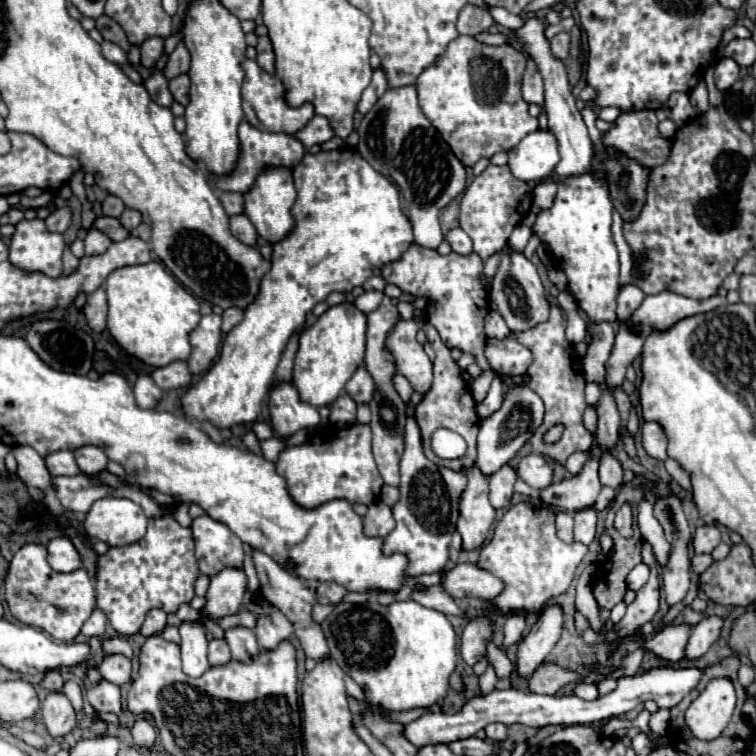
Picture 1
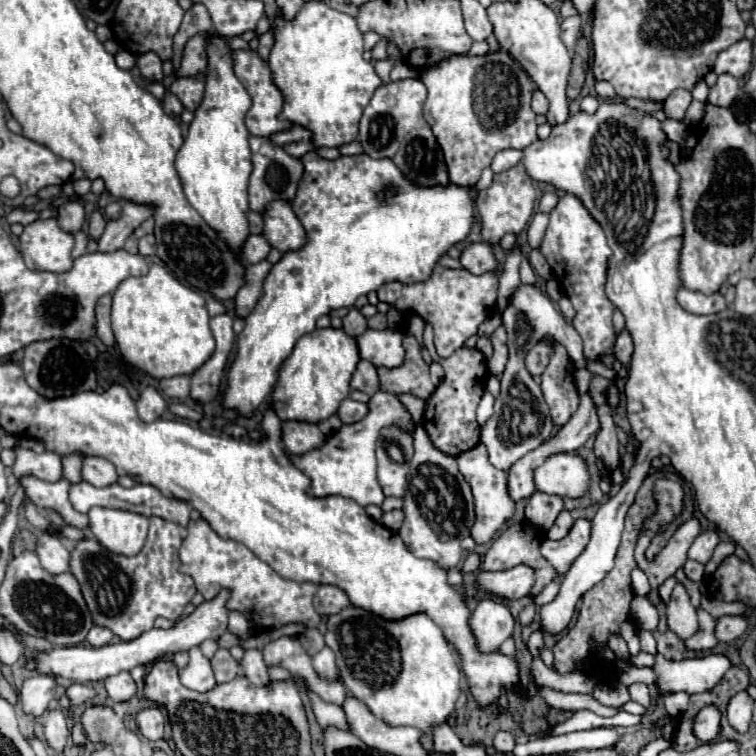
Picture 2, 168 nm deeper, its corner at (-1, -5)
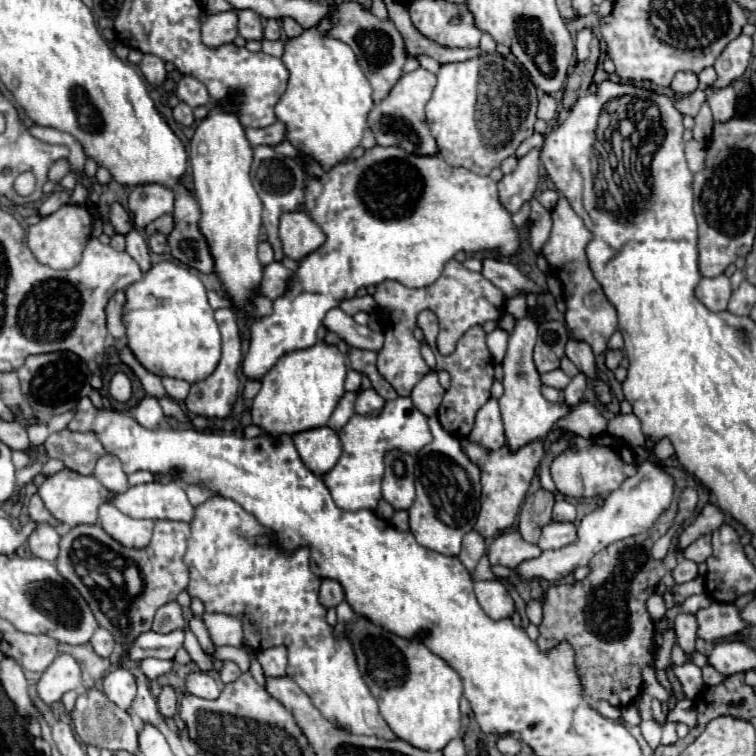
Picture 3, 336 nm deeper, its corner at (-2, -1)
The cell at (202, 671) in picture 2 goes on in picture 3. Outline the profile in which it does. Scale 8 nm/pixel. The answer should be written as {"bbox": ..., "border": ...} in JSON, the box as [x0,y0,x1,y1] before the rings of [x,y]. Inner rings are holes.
{"bbox":[185,672,221,698],"border":[[[191,672],[185,680],[185,686],[187,686],[187,692],[191,692],[199,698],[215,698],[221,692],[217,682],[213,680],[213,676],[207,672]]]}

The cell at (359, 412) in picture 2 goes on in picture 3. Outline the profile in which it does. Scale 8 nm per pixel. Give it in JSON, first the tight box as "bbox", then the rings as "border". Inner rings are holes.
{"bbox":[355,390,385,416],"border":[[[363,390],[357,394],[357,400],[355,400],[355,412],[357,414],[369,414],[369,416],[375,416],[383,410],[383,404],[385,400],[373,390]]]}

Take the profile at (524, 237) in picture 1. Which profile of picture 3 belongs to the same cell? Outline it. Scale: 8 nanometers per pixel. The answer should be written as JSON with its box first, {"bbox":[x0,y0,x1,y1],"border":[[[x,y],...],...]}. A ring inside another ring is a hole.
{"bbox":[505,292,527,318],"border":[[[521,292],[513,298],[507,298],[505,302],[505,312],[509,312],[513,318],[523,318],[527,314],[527,296]]]}

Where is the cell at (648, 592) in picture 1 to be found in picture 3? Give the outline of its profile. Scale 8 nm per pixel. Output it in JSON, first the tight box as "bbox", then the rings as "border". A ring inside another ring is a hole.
{"bbox":[677,502,723,552],"border":[[[709,502],[701,512],[699,516],[683,528],[683,532],[679,534],[679,542],[677,542],[677,552],[683,552],[691,542],[695,542],[699,536],[703,534],[711,534],[715,528],[719,528],[723,524],[723,512],[713,504]]]}

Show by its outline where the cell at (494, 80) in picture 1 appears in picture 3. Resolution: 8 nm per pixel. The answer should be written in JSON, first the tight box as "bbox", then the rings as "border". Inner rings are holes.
{"bbox":[425,54,537,176],"border":[[[481,54],[465,62],[443,64],[425,108],[429,130],[437,140],[443,160],[479,176],[487,176],[535,132],[535,110],[537,88],[527,70],[501,54]]]}

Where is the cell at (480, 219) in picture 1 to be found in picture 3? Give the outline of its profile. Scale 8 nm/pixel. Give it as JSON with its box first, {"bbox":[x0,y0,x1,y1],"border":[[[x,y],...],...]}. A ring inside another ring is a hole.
{"bbox":[499,150,539,214],"border":[[[531,150],[519,158],[517,168],[511,174],[505,174],[499,188],[499,202],[509,214],[515,214],[525,202],[529,202],[537,190],[539,182],[539,150]]]}

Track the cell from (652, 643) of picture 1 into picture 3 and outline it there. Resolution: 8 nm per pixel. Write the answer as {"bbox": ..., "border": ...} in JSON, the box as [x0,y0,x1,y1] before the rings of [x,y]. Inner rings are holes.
{"bbox":[695,602,745,642],"border":[[[713,602],[709,608],[699,610],[695,616],[699,622],[697,636],[705,642],[715,642],[719,638],[733,636],[745,628],[739,610],[733,604]]]}

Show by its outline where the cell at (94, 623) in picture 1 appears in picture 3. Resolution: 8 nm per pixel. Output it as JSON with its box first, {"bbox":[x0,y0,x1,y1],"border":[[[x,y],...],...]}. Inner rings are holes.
{"bbox":[91,628,115,658],"border":[[[97,628],[97,632],[95,632],[93,638],[91,638],[91,646],[95,648],[95,652],[97,652],[99,656],[109,658],[111,652],[113,652],[115,640],[113,640],[113,636],[111,636],[109,630],[105,630],[105,628]]]}

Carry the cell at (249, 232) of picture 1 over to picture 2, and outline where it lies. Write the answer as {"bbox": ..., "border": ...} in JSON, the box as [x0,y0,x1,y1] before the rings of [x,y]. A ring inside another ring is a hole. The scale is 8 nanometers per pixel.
{"bbox":[242,236,270,264],"border":[[[250,236],[242,250],[242,260],[246,264],[256,264],[260,260],[266,260],[268,252],[270,252],[270,244],[262,236]]]}

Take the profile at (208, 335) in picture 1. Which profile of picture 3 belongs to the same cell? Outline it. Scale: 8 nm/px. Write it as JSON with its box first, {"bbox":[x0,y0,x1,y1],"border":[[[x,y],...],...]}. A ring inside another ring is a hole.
{"bbox":[185,308,241,418],"border":[[[227,308],[215,310],[215,322],[219,324],[221,338],[223,338],[221,360],[219,360],[219,364],[217,364],[217,368],[213,370],[211,376],[191,384],[191,392],[185,400],[185,406],[191,414],[199,414],[199,416],[205,416],[205,418],[225,418],[231,412],[233,402],[237,400],[237,388],[239,388],[237,370],[239,370],[239,362],[241,362],[241,340],[239,340],[237,316],[235,316],[233,310],[227,310]]]}

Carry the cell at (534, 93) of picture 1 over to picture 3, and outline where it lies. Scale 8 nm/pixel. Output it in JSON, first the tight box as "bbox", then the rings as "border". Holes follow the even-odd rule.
{"bbox":[537,94,555,120],"border":[[[543,94],[539,98],[539,108],[537,108],[537,118],[541,120],[551,120],[555,118],[555,100],[549,96],[549,94]]]}

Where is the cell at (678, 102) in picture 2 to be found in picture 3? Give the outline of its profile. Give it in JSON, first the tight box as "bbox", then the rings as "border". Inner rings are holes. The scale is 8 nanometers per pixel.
{"bbox":[671,72,697,94],"border":[[[679,72],[671,82],[671,90],[675,94],[691,94],[695,88],[697,88],[697,76],[693,72]]]}

